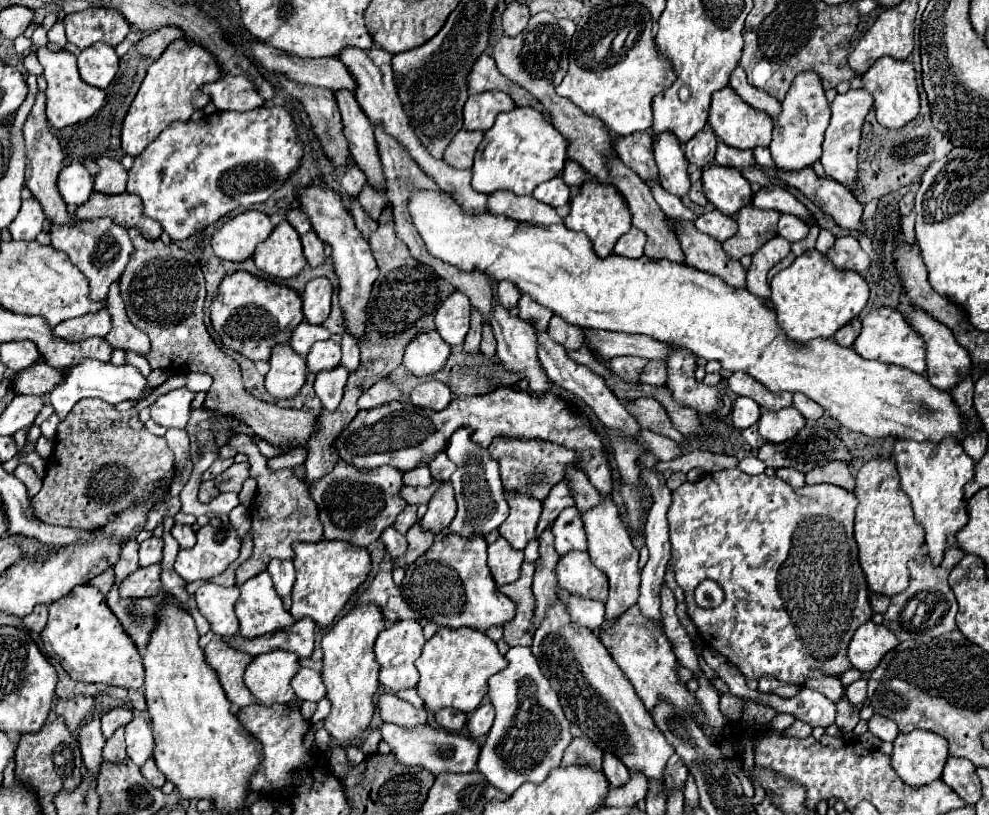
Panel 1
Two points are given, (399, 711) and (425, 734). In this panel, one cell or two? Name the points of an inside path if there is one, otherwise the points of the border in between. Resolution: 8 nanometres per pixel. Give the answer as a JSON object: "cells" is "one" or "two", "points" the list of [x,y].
{"cells":"two","points":[[384,723],[393,723],[399,726],[404,726],[405,728],[414,728],[415,726],[426,724],[429,722]]}

